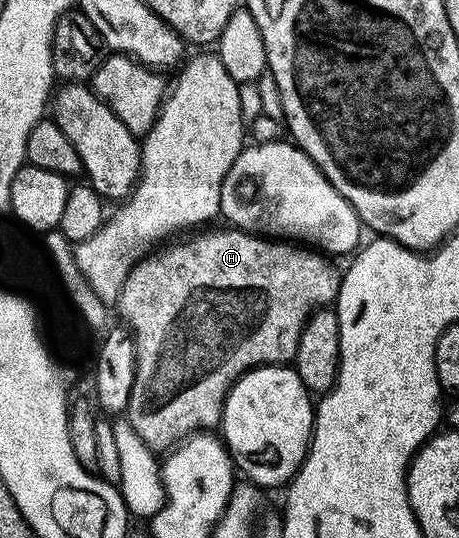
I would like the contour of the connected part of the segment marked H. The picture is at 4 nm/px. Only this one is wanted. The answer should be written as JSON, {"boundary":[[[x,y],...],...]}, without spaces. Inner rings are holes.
{"boundary":[[[241,229],[226,230],[230,231],[206,231],[203,235],[194,235],[191,239],[184,240],[183,243],[174,243],[171,247],[148,256],[147,259],[139,258],[127,272],[122,292],[118,294],[116,310],[122,314],[121,322],[133,335],[136,349],[136,377],[132,381],[132,393],[124,418],[131,423],[132,429],[139,434],[144,445],[154,453],[169,452],[190,435],[206,433],[217,428],[222,421],[222,406],[226,395],[230,392],[230,386],[253,367],[289,364],[296,353],[296,345],[300,345],[300,333],[309,321],[310,315],[319,307],[331,306],[338,298],[342,275],[330,264],[333,262],[325,254],[306,245],[295,245],[290,241],[275,241],[258,233],[247,233]]]}

